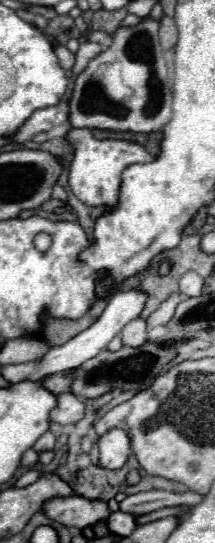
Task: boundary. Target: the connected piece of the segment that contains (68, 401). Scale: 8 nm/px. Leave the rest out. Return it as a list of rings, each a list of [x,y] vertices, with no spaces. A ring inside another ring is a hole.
[[[70,392],[58,394],[58,406],[50,414],[52,422],[66,426],[66,424],[80,422],[82,416],[84,416],[84,402],[78,396],[70,396]]]

